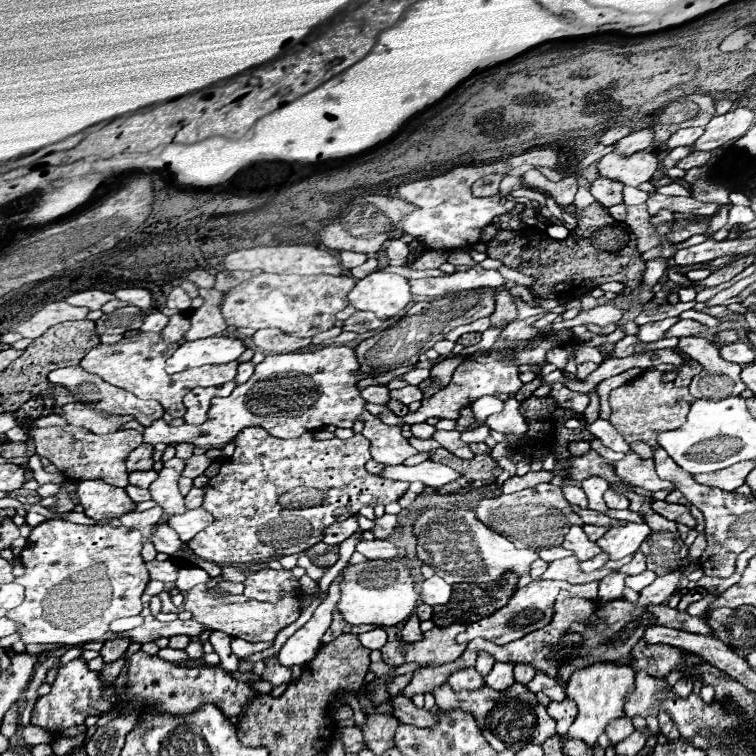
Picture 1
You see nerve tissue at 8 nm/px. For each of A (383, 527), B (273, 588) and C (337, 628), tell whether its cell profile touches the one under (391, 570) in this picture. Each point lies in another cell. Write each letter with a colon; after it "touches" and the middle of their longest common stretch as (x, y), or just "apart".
A: apart
B: apart
C: touches (352, 623)

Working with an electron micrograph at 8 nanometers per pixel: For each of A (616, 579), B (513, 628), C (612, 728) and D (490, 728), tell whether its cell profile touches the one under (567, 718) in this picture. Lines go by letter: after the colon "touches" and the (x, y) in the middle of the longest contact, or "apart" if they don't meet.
A: apart
B: apart
C: apart
D: touches (552, 719)

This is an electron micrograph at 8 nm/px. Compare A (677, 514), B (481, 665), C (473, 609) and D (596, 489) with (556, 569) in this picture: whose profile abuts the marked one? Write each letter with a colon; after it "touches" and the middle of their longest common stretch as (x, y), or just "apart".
A: apart
B: apart
C: apart
D: apart

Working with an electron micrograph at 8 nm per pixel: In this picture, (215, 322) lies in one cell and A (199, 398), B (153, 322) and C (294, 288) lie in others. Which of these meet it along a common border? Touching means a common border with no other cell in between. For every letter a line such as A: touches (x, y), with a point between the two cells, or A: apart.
A: apart
B: apart
C: touches (221, 311)

